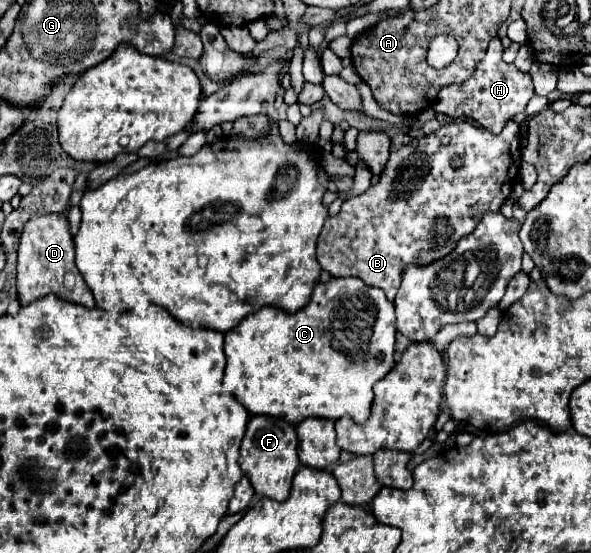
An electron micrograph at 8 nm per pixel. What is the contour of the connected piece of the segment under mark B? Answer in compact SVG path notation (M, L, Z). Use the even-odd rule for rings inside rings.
M465 119L445 123L421 139L409 133L397 133L391 139L391 157L379 183L357 197L345 199L341 211L325 221L317 241L319 265L333 277L359 277L367 285L383 289L387 299L395 301L401 273L407 265L429 265L443 259L457 247L461 237L475 229L485 211L499 211L519 175L519 153L519 125L513 119L507 121L499 135L483 131ZM455 159L461 159L461 167L453 165Z

